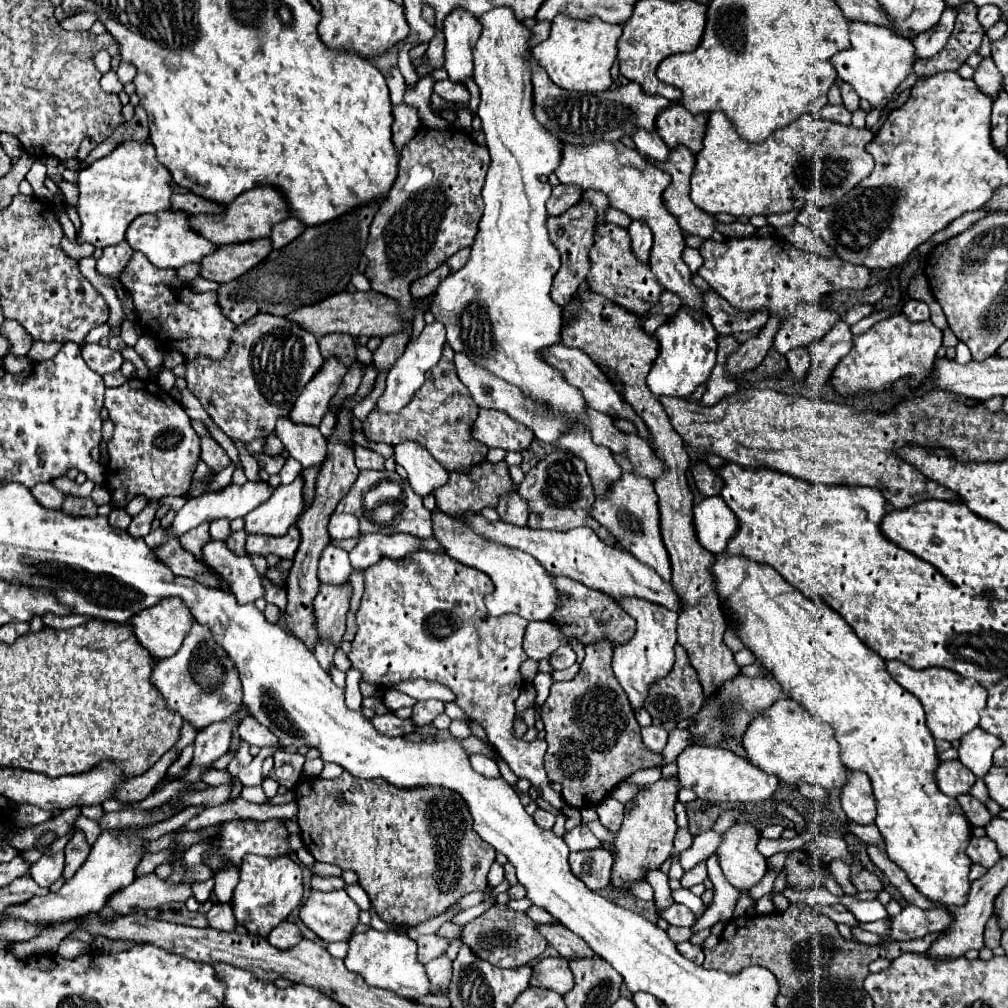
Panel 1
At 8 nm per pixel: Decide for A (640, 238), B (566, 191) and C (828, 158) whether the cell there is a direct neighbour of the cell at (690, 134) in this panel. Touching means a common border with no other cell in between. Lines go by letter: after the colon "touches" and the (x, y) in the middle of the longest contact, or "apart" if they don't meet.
A: apart
B: apart
C: touches (703, 133)

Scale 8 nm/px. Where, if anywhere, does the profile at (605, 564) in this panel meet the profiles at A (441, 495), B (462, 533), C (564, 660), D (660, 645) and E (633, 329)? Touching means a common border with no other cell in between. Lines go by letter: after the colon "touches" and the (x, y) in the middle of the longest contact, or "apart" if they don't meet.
A: touches (471, 512)
B: touches (508, 546)
C: apart
D: touches (650, 602)
E: touches (678, 595)

